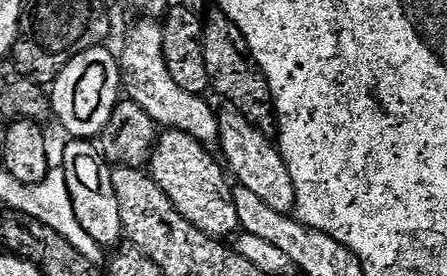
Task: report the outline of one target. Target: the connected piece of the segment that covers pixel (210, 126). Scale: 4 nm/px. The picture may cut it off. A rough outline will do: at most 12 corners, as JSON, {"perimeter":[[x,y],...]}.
{"perimeter":[[137,18],[119,51],[124,95],[158,126],[206,146],[218,113],[171,78],[156,19]]}

